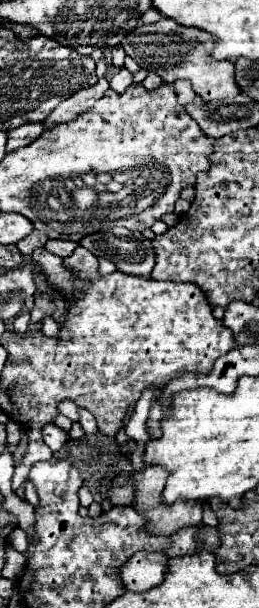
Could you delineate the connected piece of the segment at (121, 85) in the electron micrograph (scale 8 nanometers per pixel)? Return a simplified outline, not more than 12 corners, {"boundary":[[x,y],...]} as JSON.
{"boundary":[[125,67],[111,77],[115,93],[125,91],[133,83],[133,73]]}

